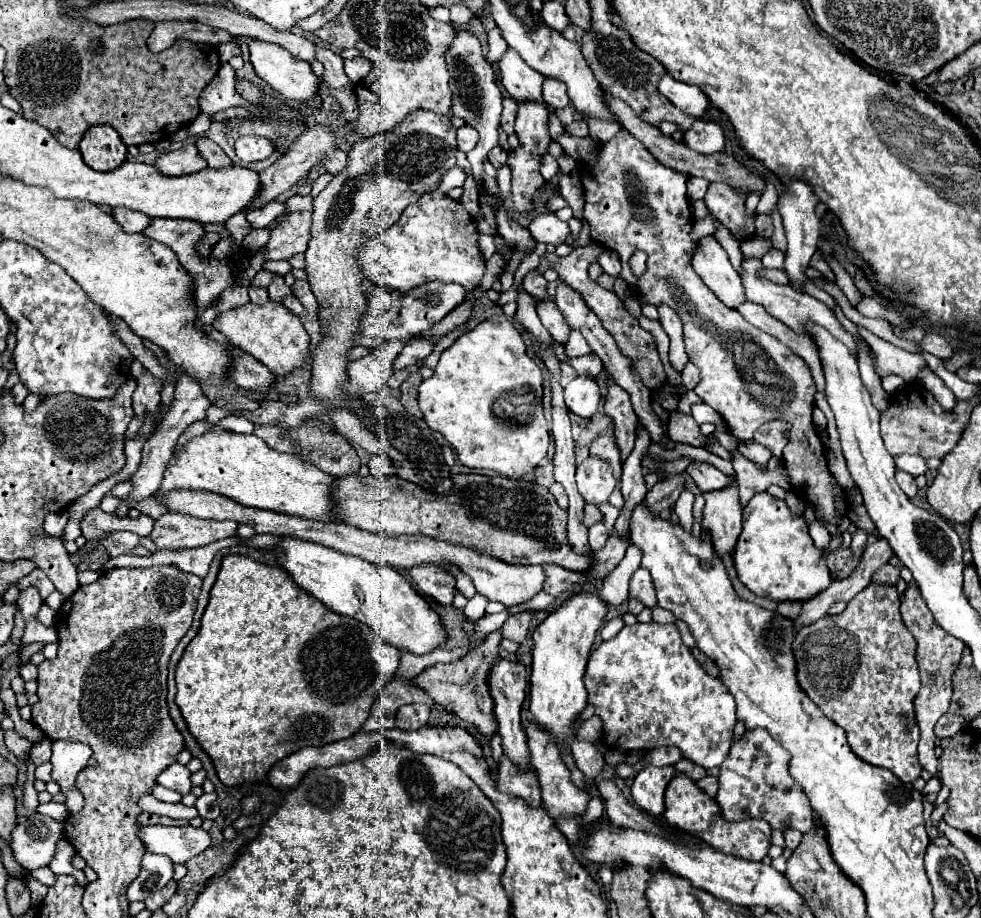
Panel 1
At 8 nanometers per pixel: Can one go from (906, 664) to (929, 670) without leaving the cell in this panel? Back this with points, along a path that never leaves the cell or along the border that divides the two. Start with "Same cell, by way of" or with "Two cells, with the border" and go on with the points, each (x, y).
Two cells, with the border (900, 610), (906, 627), (908, 627), (909, 632), (912, 632), (917, 643), (916, 657), (921, 679), (920, 692), (915, 700), (916, 721), (918, 724)

